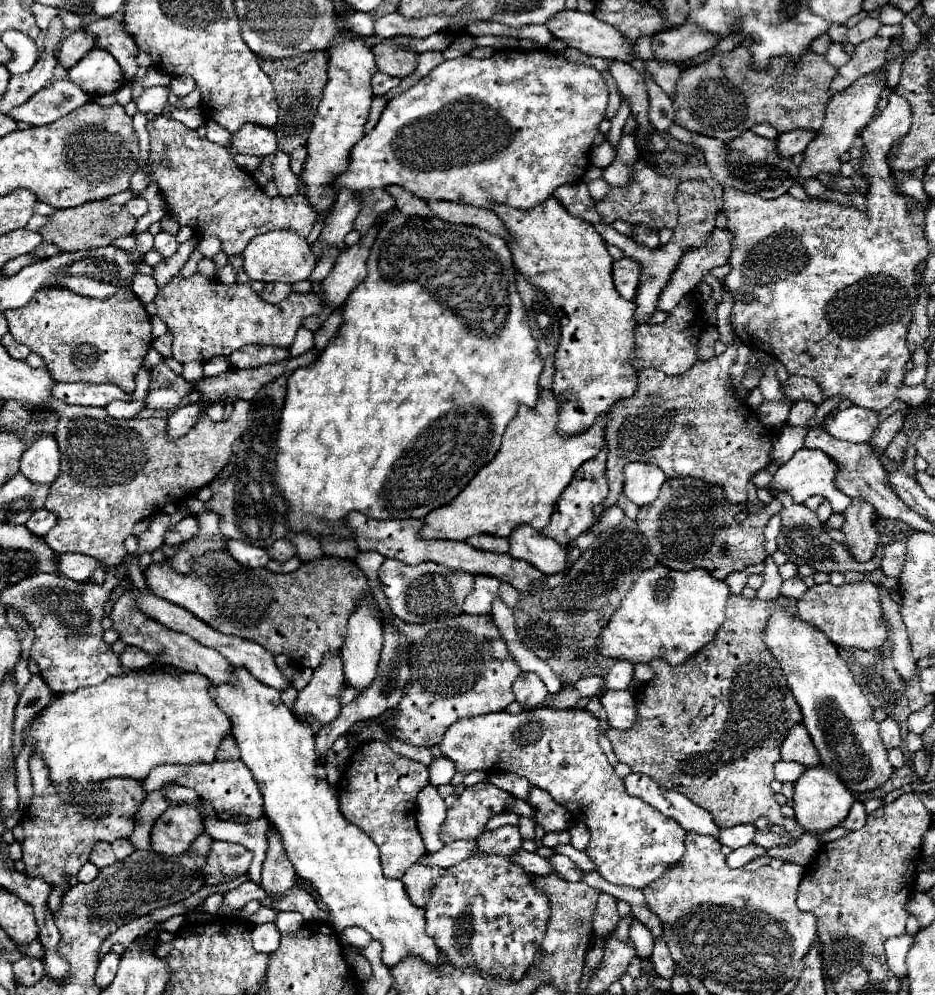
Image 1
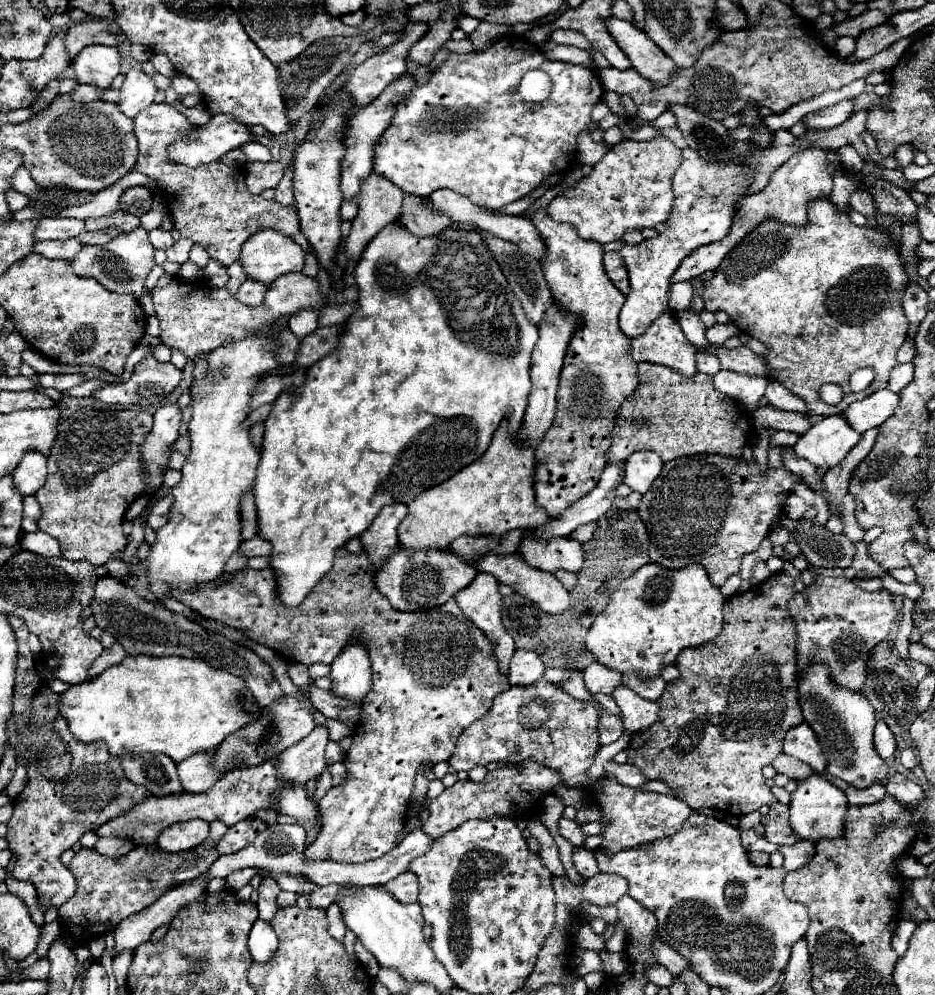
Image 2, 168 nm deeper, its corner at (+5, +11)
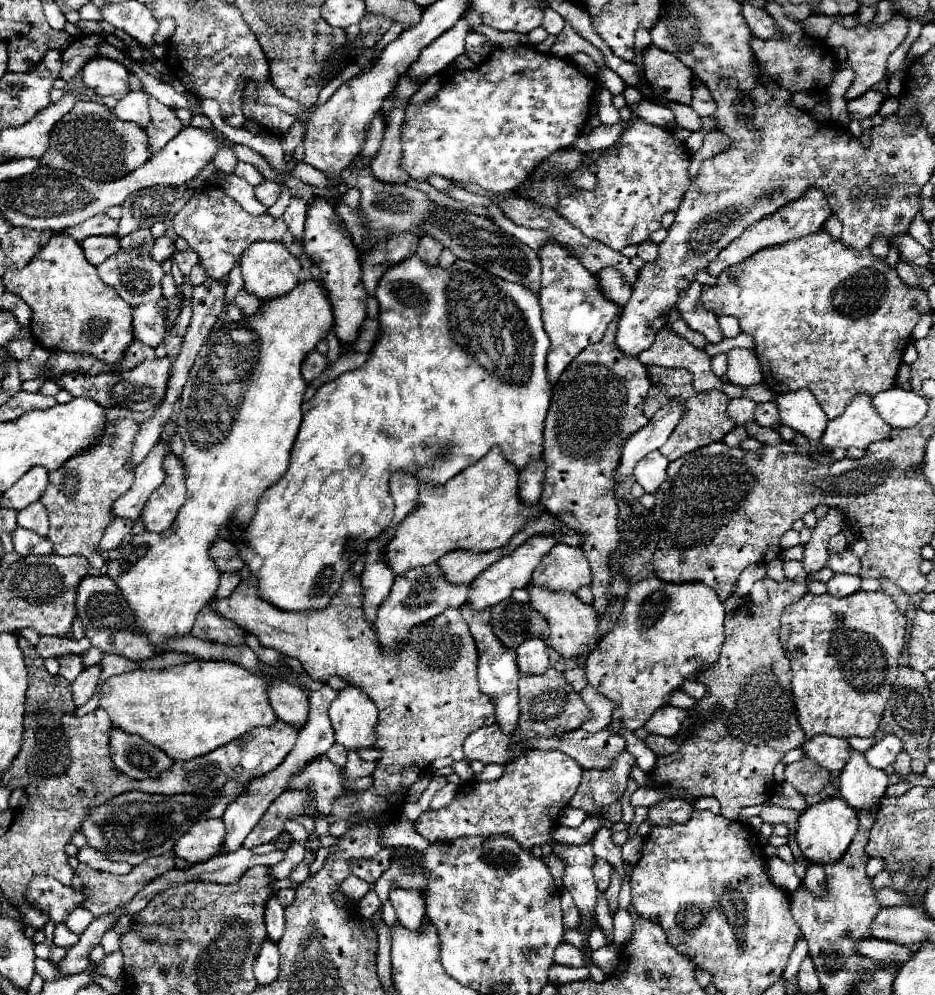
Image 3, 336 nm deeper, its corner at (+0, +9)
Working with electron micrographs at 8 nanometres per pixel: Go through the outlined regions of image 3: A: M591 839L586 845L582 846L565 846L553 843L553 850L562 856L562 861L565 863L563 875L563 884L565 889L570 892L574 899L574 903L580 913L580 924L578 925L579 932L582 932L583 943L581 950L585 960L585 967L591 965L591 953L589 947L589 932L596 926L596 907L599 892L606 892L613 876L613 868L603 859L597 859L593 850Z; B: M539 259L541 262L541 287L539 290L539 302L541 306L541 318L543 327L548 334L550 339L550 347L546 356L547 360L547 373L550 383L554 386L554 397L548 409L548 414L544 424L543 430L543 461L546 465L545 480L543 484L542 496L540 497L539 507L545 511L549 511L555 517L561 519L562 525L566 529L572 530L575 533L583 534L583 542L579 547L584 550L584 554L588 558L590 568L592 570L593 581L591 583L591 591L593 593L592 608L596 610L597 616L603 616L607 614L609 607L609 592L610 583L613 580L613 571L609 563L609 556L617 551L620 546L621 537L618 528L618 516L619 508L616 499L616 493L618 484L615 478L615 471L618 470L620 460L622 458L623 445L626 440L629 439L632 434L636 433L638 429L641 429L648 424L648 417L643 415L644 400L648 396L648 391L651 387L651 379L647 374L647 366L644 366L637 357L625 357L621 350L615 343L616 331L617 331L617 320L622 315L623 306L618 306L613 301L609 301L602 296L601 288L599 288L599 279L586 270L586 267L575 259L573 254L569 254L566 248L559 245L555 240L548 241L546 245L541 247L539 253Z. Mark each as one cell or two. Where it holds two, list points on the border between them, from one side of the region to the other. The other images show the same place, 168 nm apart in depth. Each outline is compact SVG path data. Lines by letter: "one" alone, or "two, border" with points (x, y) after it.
A: two, border (597, 859), (592, 865), (592, 873), (599, 891)
B: two, border (616, 320), (606, 327), (600, 340), (586, 346), (565, 367), (554, 384)

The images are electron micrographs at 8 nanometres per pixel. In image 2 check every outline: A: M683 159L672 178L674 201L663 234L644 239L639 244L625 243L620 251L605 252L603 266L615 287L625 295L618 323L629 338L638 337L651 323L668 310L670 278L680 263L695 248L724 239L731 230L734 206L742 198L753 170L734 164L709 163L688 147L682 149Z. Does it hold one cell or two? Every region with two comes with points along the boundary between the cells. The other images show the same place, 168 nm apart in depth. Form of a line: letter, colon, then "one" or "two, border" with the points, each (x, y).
A: two, border (619, 252), (618, 254), (623, 259), (626, 267), (629, 282), (626, 296)

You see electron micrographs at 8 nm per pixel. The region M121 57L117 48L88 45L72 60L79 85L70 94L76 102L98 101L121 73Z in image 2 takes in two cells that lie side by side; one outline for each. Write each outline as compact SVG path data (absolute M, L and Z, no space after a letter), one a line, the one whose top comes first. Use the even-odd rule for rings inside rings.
M96 44L84 47L70 66L79 84L110 88L121 73L121 60L117 48Z
M79 84L70 94L70 97L76 102L98 101L107 90L107 88L96 87L95 85Z

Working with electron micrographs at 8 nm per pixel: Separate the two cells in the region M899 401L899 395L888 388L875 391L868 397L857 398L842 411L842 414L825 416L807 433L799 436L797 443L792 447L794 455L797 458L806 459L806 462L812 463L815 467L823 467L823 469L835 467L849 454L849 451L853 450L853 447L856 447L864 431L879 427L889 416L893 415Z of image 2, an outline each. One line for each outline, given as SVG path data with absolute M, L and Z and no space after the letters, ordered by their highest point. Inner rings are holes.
M888 388L875 391L868 397L859 397L850 403L842 414L844 419L854 431L862 434L864 431L879 427L899 404L899 395Z
M843 414L825 416L793 445L794 455L815 467L831 469L859 442L861 434L846 423Z

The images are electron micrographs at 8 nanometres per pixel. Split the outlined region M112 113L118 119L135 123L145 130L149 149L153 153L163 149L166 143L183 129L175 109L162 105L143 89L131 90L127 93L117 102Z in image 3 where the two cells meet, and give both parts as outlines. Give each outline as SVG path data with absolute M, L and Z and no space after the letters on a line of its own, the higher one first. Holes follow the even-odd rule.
M131 90L130 93L120 99L113 108L112 113L118 119L126 122L132 122L145 130L151 122L151 116L148 105L149 95L146 90Z
M154 97L148 98L151 122L146 127L145 132L148 137L149 149L156 153L166 146L166 143L176 137L183 126L176 116L175 109L162 105Z

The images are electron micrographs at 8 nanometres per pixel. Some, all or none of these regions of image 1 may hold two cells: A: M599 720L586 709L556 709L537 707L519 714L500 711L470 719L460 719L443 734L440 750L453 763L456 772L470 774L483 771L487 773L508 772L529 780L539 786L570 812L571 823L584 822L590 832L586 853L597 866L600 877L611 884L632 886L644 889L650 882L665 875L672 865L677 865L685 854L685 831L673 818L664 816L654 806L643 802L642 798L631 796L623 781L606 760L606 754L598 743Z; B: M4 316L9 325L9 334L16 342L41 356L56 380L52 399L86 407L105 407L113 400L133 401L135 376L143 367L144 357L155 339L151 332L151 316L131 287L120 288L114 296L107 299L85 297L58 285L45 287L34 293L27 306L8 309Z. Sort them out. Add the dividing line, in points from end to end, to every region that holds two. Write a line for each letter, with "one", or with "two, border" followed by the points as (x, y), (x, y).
A: one
B: two, border (56, 381), (109, 382), (114, 383), (131, 394)

